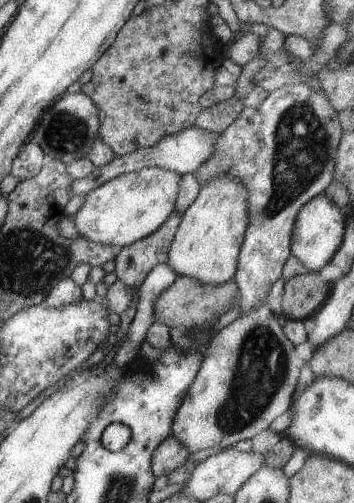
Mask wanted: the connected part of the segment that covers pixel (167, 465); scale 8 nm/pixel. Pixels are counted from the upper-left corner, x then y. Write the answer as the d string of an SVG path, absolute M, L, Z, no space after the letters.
M170 434L153 451L151 459L153 475L155 478L169 475L178 467L185 465L191 453L177 437Z

